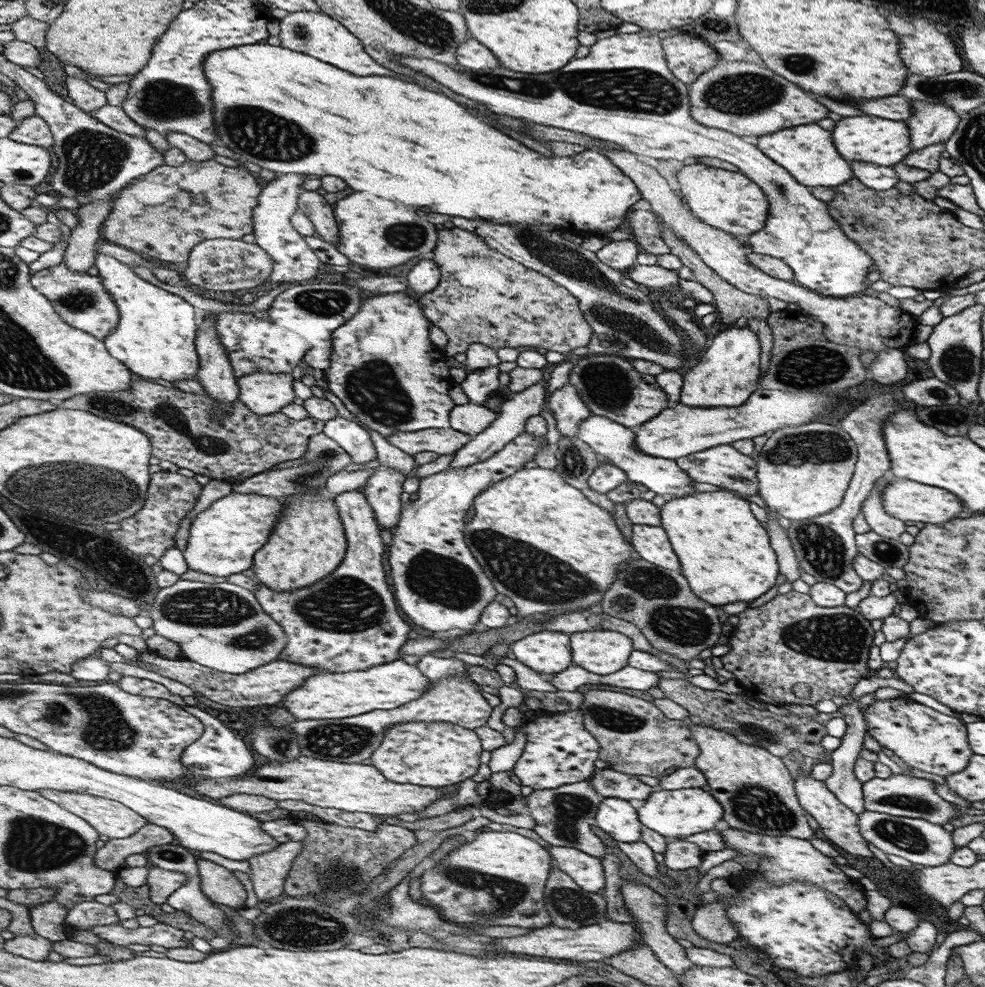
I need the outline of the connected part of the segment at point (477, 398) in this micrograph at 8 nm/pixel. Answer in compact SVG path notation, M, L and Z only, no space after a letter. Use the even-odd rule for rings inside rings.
M492 366L492 368L478 369L474 374L467 374L459 386L462 387L469 403L483 406L490 394L499 387L500 373L496 366Z

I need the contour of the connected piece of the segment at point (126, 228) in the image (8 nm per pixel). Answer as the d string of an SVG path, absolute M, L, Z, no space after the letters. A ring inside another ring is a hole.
M187 159L179 166L163 165L131 180L119 192L114 210L105 222L105 241L158 260L184 262L194 246L203 240L238 240L252 234L253 215L261 194L262 186L248 170L242 170L242 165L228 168L214 159L204 162ZM194 194L203 194L206 203L194 202Z

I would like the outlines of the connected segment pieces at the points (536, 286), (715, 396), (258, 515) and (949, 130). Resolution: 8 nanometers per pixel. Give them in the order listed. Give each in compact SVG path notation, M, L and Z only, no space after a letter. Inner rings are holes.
M456 227L440 229L439 243L436 244L433 259L440 267L442 278L434 291L427 292L417 299L423 305L423 312L428 320L431 320L431 324L443 330L449 338L447 346L442 348L448 357L465 353L470 344L479 342L495 351L504 346L526 346L532 349L554 350L570 358L570 352L574 348L586 346L594 334L594 329L583 315L579 299L564 288L564 285L559 285L551 277L544 276L544 273L536 272L527 265L504 256L504 253L493 249L476 233Z
M731 327L712 339L698 364L683 377L680 404L690 408L742 407L758 390L760 380L761 342L750 327Z
M237 492L216 500L191 522L189 541L183 553L188 568L226 577L248 570L253 565L256 552L268 542L286 503L290 503L290 496L272 498Z
M911 100L911 115L907 123L911 129L911 150L920 151L931 144L944 143L950 139L959 126L959 112L942 101Z

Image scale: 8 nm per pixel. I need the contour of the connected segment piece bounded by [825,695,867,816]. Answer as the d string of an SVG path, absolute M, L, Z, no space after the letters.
M852 695L845 696L848 703L840 706L839 711L844 714L843 719L847 724L845 733L843 734L842 742L836 750L831 752L832 759L827 763L833 768L832 774L825 780L826 786L830 792L833 792L837 799L847 806L852 812L859 816L865 811L863 801L863 783L861 783L855 775L853 768L855 767L856 759L859 757L860 750L863 749L864 735L867 733L866 721L863 717L863 712L858 707L858 699L853 698Z

